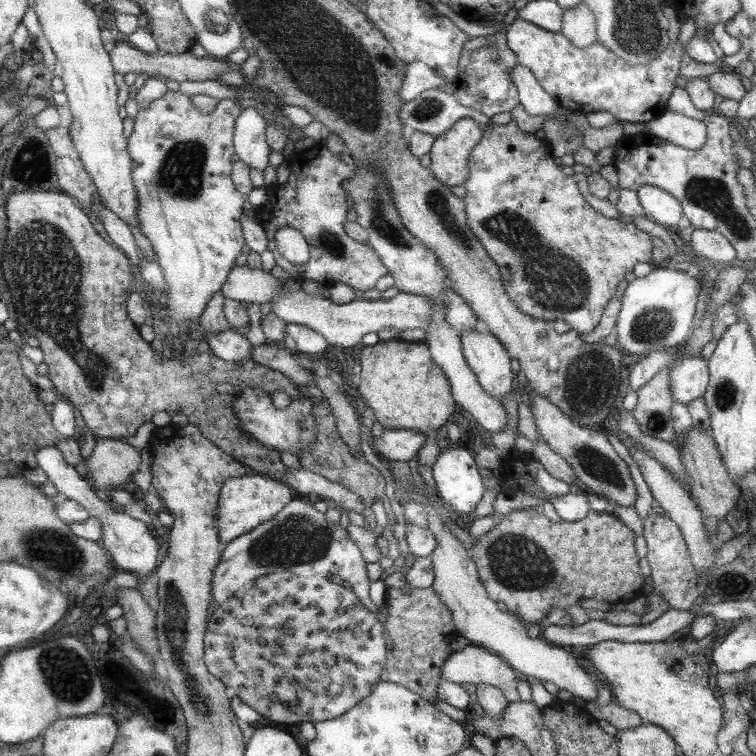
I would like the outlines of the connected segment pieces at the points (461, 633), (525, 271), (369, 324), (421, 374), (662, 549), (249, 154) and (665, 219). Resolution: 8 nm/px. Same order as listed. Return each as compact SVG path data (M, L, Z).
M426 491L424 498L426 500L424 509L428 520L427 530L431 531L436 540L436 547L430 554L433 568L433 581L430 587L437 594L440 602L448 607L453 626L457 627L458 637L494 655L501 655L501 658L504 658L513 670L517 670L519 674L525 674L530 681L551 682L557 688L567 690L584 701L592 701L597 697L595 686L591 684L589 676L577 666L575 658L569 652L565 652L565 648L557 647L555 643L545 639L527 637L527 625L519 621L515 615L497 609L495 600L487 594L479 579L476 563L470 557L470 553L444 526L442 518L447 515L445 506L435 497L435 494Z
M511 120L505 125L489 124L489 126L485 126L483 129L484 137L480 138L479 144L471 150L472 152L467 158L466 167L468 175L466 176L467 180L463 182L465 196L462 201L464 202L466 221L469 229L479 239L481 246L487 251L488 257L499 267L504 290L521 311L531 315L532 318L545 320L550 323L555 320L563 320L565 324L569 324L580 335L591 332L597 326L601 318L601 312L605 310L607 302L613 298L613 292L615 292L619 280L623 280L625 272L631 272L631 268L634 268L636 262L647 263L647 260L653 260L655 258L652 236L645 234L645 232L639 232L633 224L621 224L621 222L617 222L615 219L603 218L590 205L589 210L587 210L585 200L577 192L577 184L571 180L571 176L565 176L565 174L561 176L561 170L553 162L552 154L549 154L549 148L543 146L543 140L537 140L533 136L533 133L522 131L516 125L515 121Z
M242 264L229 271L228 281L221 286L219 292L225 299L236 300L240 303L254 302L257 304L271 304L270 312L284 323L303 325L318 332L328 344L335 344L343 348L351 348L361 340L367 332L381 332L395 328L399 332L413 330L413 328L427 329L432 314L432 302L429 297L398 293L389 299L365 300L355 298L345 304L334 303L326 295L308 295L301 289L289 292L268 271L249 267Z
M400 339L378 340L361 350L361 373L357 388L360 402L373 410L375 420L383 429L413 430L421 434L434 434L444 429L447 418L453 416L451 384L445 379L443 372L432 362L425 342L411 342Z
M665 514L650 515L643 521L642 535L646 542L645 558L650 566L653 592L667 602L669 609L692 610L702 596L695 589L697 577L679 527Z
M254 107L240 111L234 124L233 146L239 161L248 168L263 170L268 166L270 148L266 132L265 121Z
M643 185L636 190L644 217L661 224L670 231L675 231L675 224L681 218L681 205L668 191L658 186Z

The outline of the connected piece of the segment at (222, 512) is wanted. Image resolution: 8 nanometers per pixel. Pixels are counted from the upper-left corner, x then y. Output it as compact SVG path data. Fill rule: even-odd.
M247 473L224 482L220 491L220 506L217 509L217 530L220 531L220 541L229 542L233 538L248 533L257 525L272 518L291 501L291 490L279 481L267 480L267 476Z

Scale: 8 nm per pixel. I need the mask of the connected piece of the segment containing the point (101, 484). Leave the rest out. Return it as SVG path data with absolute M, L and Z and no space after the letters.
M96 437L91 453L82 460L85 464L85 474L81 477L90 484L93 493L120 488L127 477L137 471L140 462L139 454L135 446L129 446L127 442L121 442L120 439Z

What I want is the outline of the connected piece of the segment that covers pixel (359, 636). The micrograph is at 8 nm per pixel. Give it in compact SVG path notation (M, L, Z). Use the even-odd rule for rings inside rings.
M275 572L275 574L267 574L267 576L257 578L257 582L246 582L243 590L237 590L227 601L215 605L211 609L208 615L207 634L204 638L204 662L207 669L219 678L227 688L233 688L233 690L229 690L231 695L239 697L253 710L256 710L262 720L263 718L267 718L267 720L273 720L273 722L279 722L279 724L297 724L297 722L309 722L313 724L337 718L343 713L347 713L357 702L367 697L380 681L389 650L389 638L385 637L385 623L381 622L381 618L378 618L377 614L371 612L363 602L360 602L357 597L353 596L353 591L344 584L338 585L332 583L329 579L319 578L319 576L301 578L301 576L295 576L291 572L283 572L283 574ZM281 580L285 584L285 596L287 596L285 602L281 600ZM275 604L279 608L283 608L283 610L289 608L289 616L285 618L285 632L283 632L283 618L271 618L271 610L273 610Z

